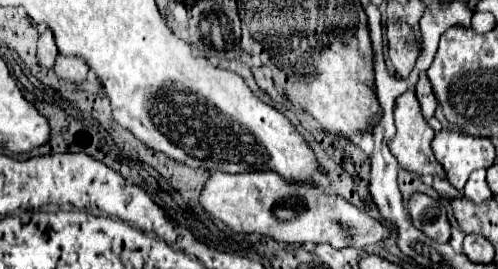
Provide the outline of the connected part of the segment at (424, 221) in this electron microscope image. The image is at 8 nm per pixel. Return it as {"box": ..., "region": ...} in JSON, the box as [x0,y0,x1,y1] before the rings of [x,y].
{"box":[408,194,452,242],"region":[[[414,194],[408,200],[408,216],[414,228],[422,230],[432,240],[438,240],[438,242],[450,240],[452,226],[450,226],[446,208],[438,200],[426,194]]]}

